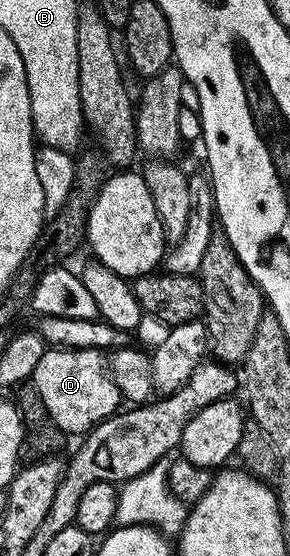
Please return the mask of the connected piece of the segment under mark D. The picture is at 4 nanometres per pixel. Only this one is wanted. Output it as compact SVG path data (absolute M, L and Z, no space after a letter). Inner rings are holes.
M47 350L32 382L36 389L40 389L44 405L48 405L50 422L67 436L85 436L104 420L119 414L124 403L120 389L110 374L107 356L100 351Z

